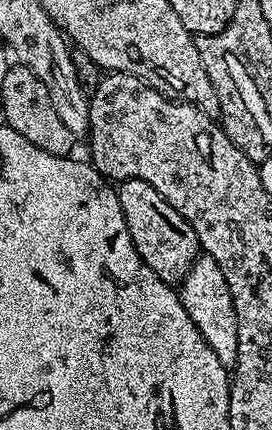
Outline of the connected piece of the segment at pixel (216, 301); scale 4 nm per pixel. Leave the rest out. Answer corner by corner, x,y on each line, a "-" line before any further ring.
199,253
192,264
188,276
180,284
178,298
184,304
184,312
192,316
192,324
204,336
208,348
216,352
216,356
227,367
233,367
236,360
236,308
232,304
232,292
228,292
228,280
224,280
224,272
220,272
220,264
212,260
212,256

